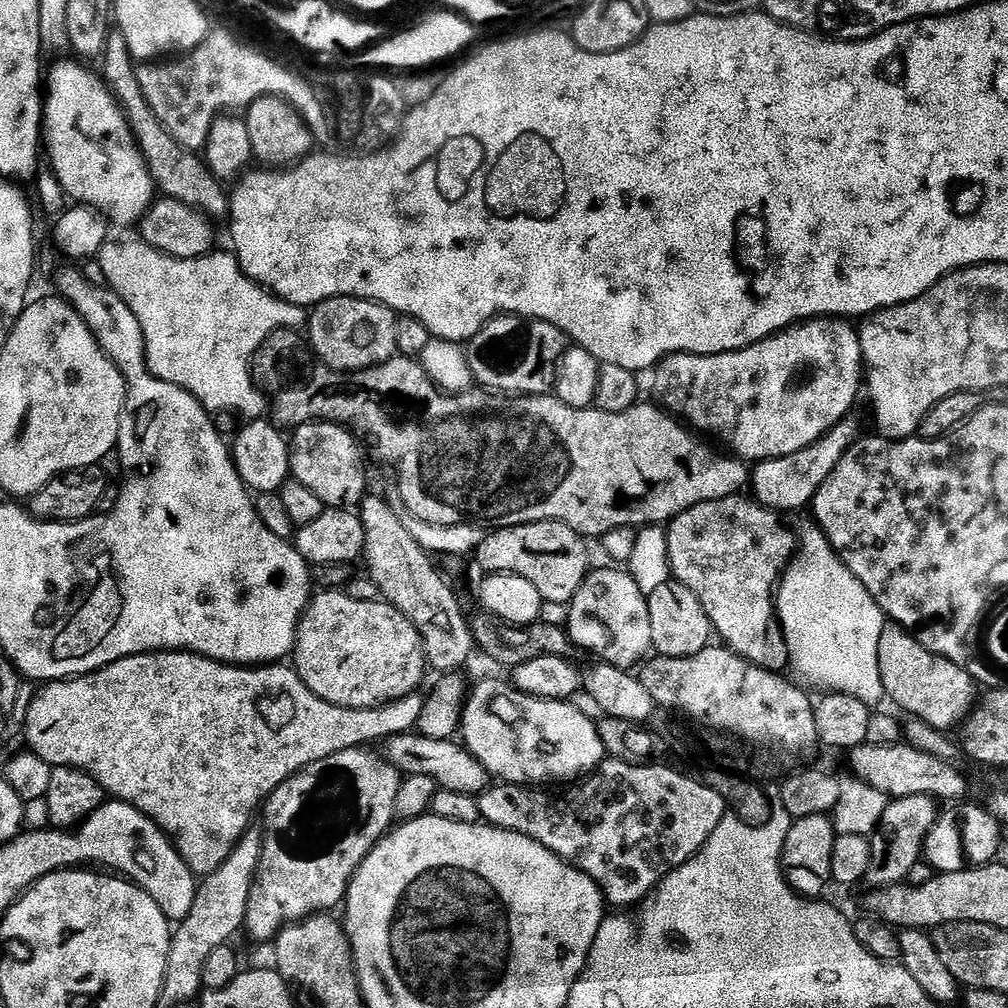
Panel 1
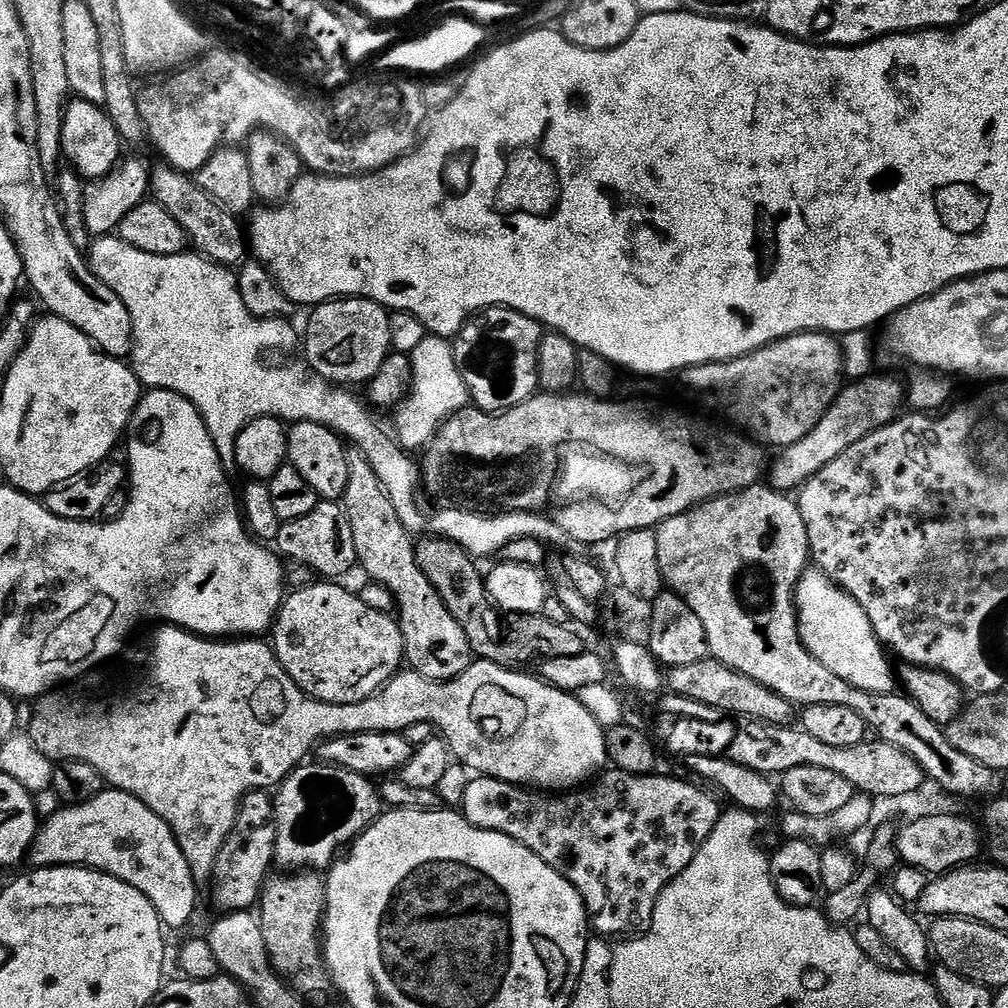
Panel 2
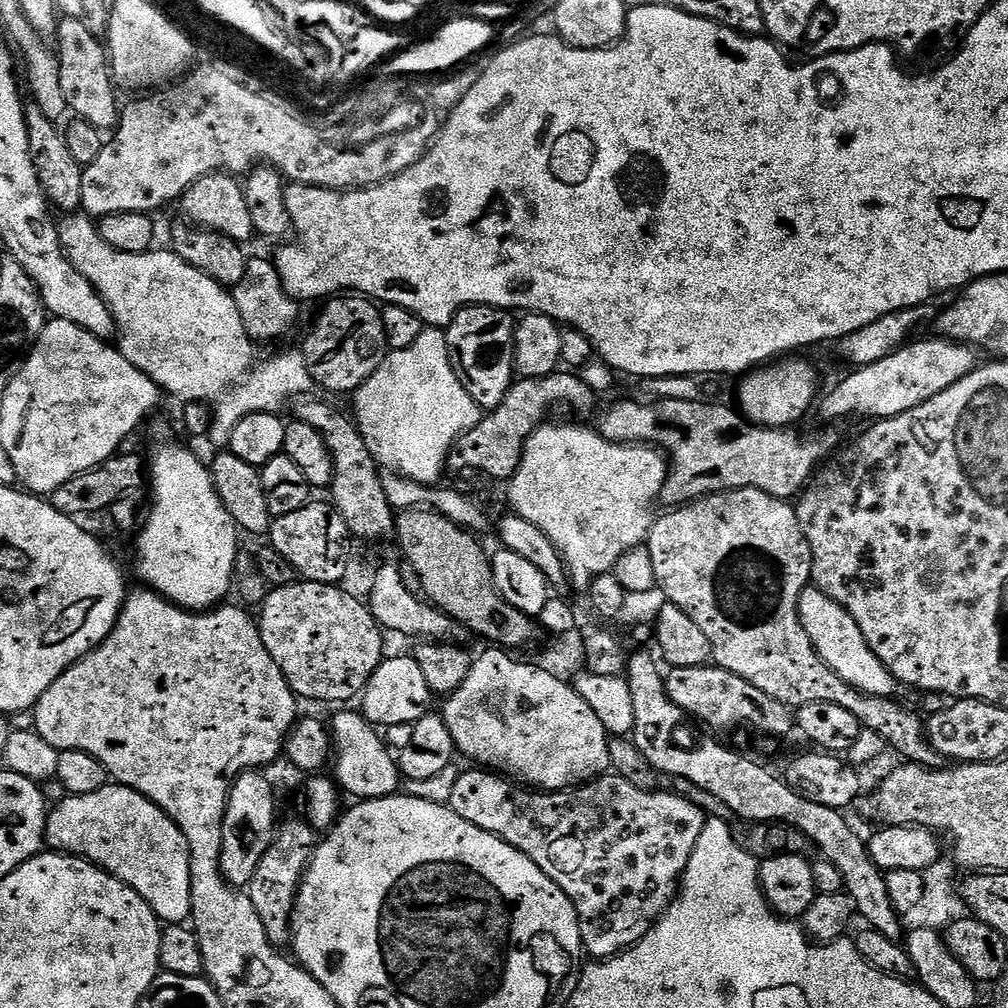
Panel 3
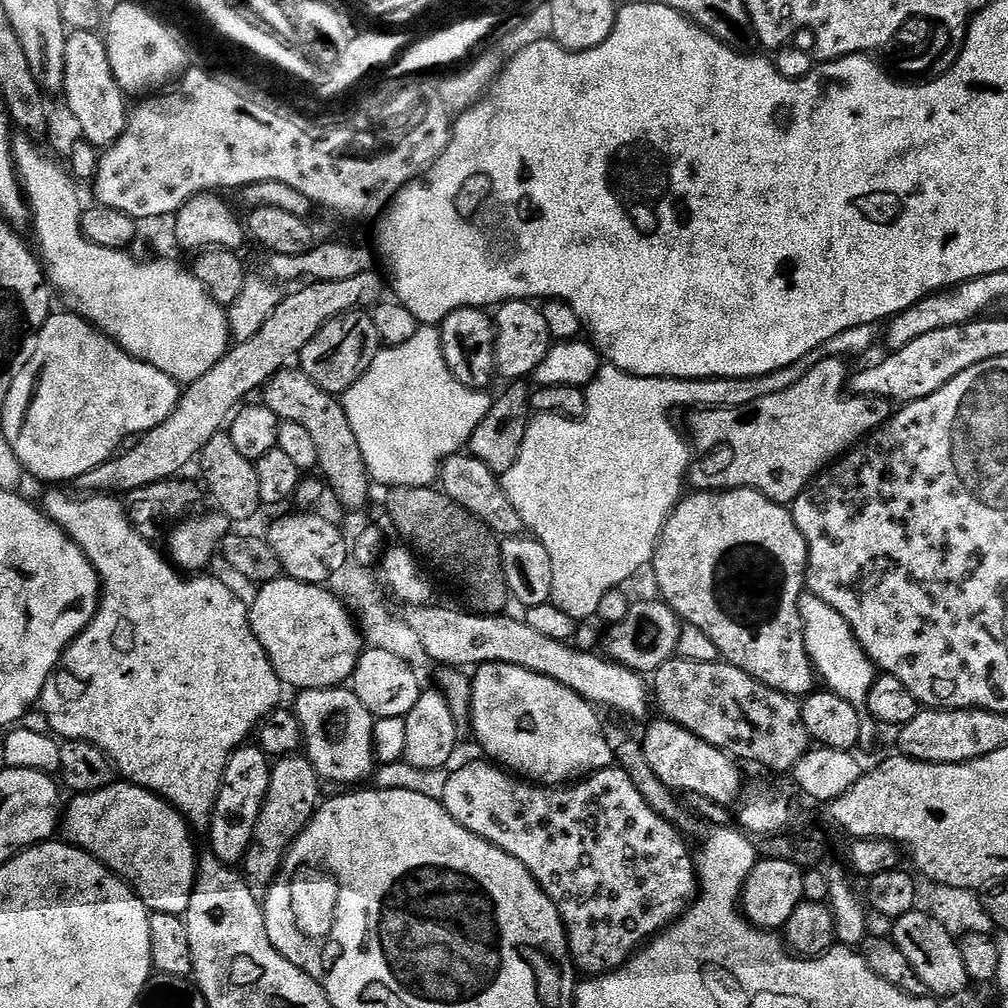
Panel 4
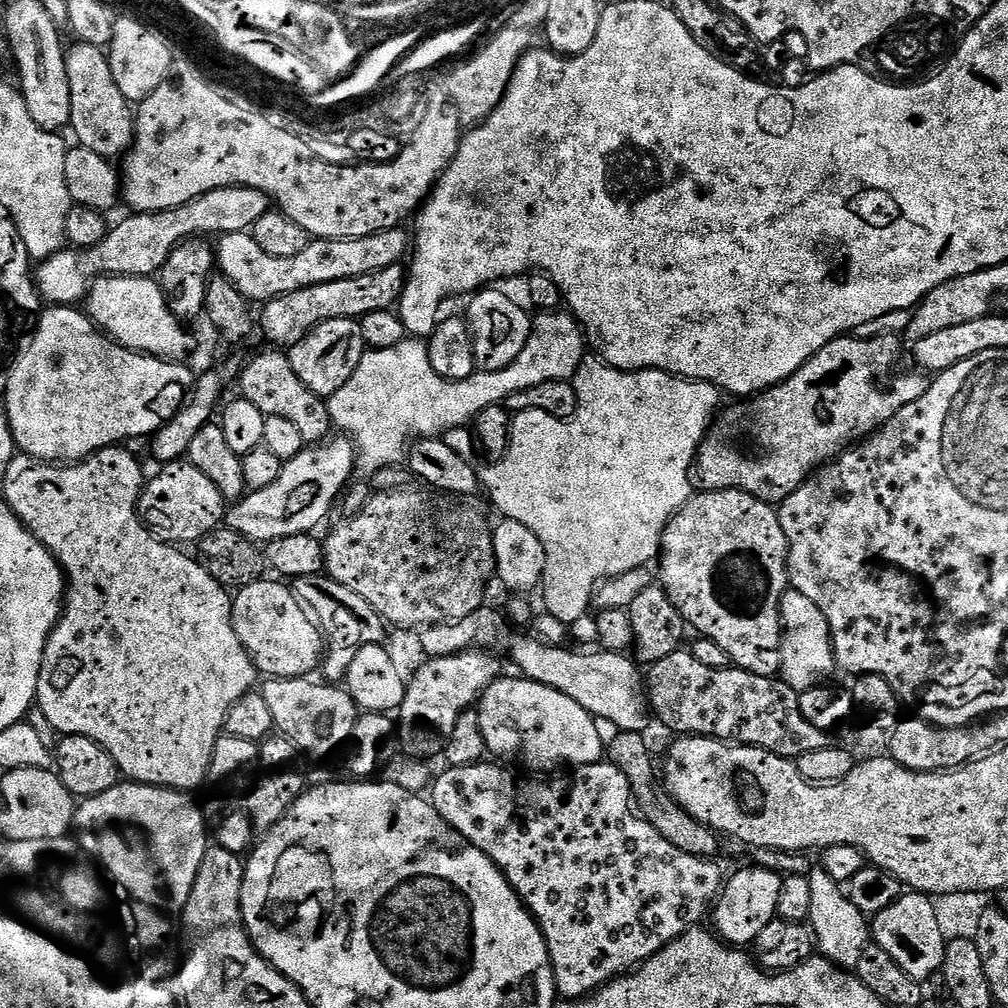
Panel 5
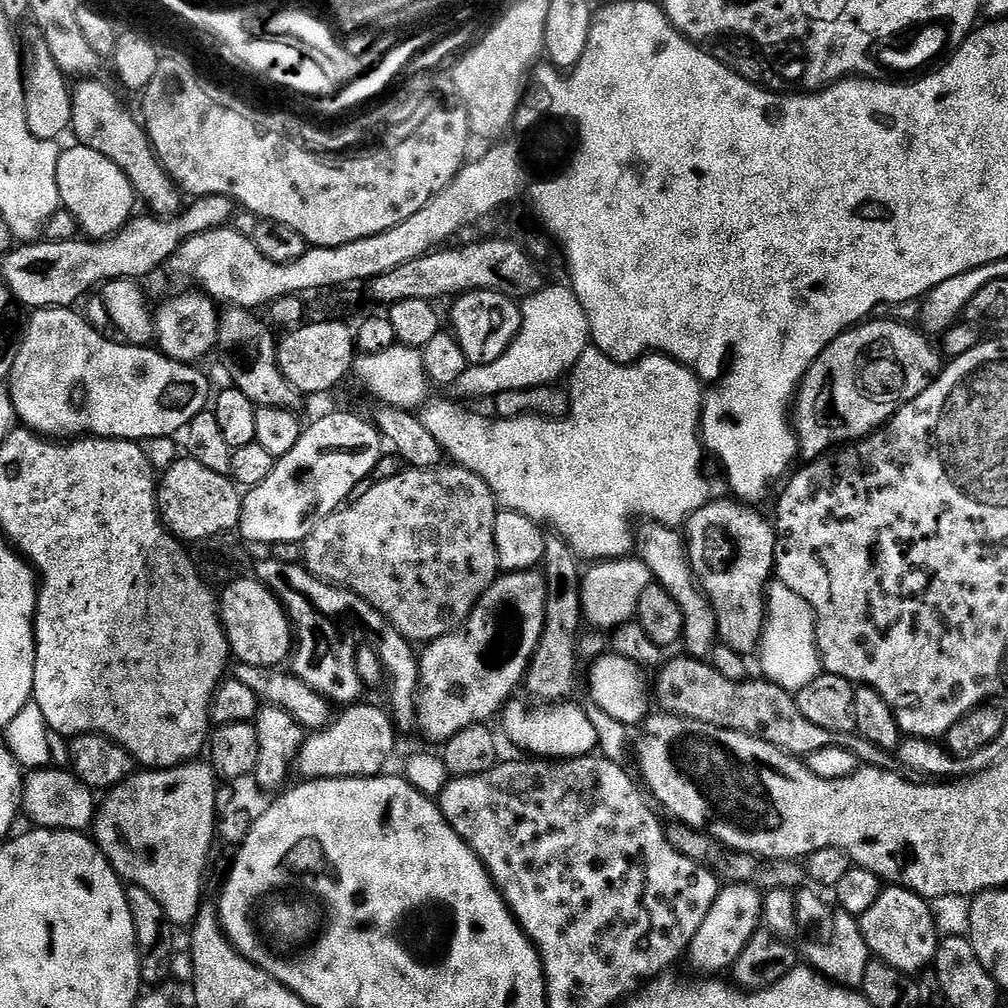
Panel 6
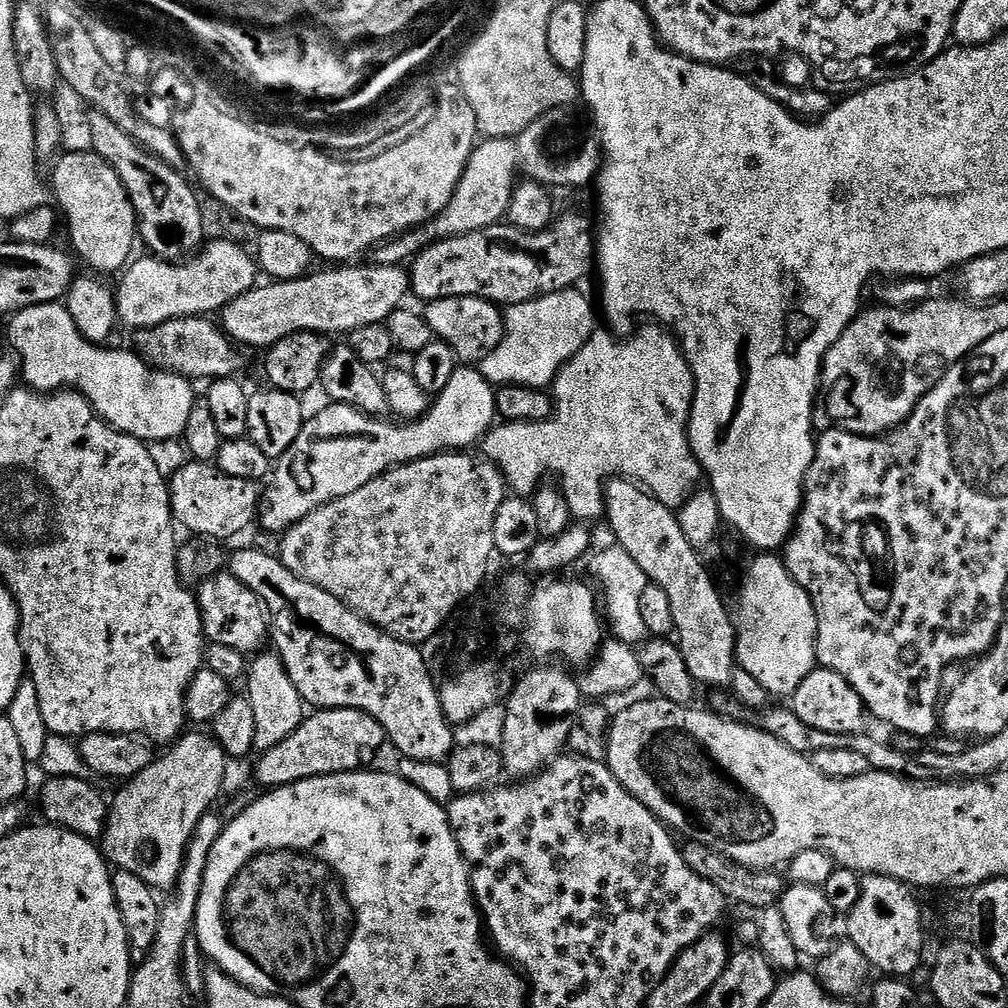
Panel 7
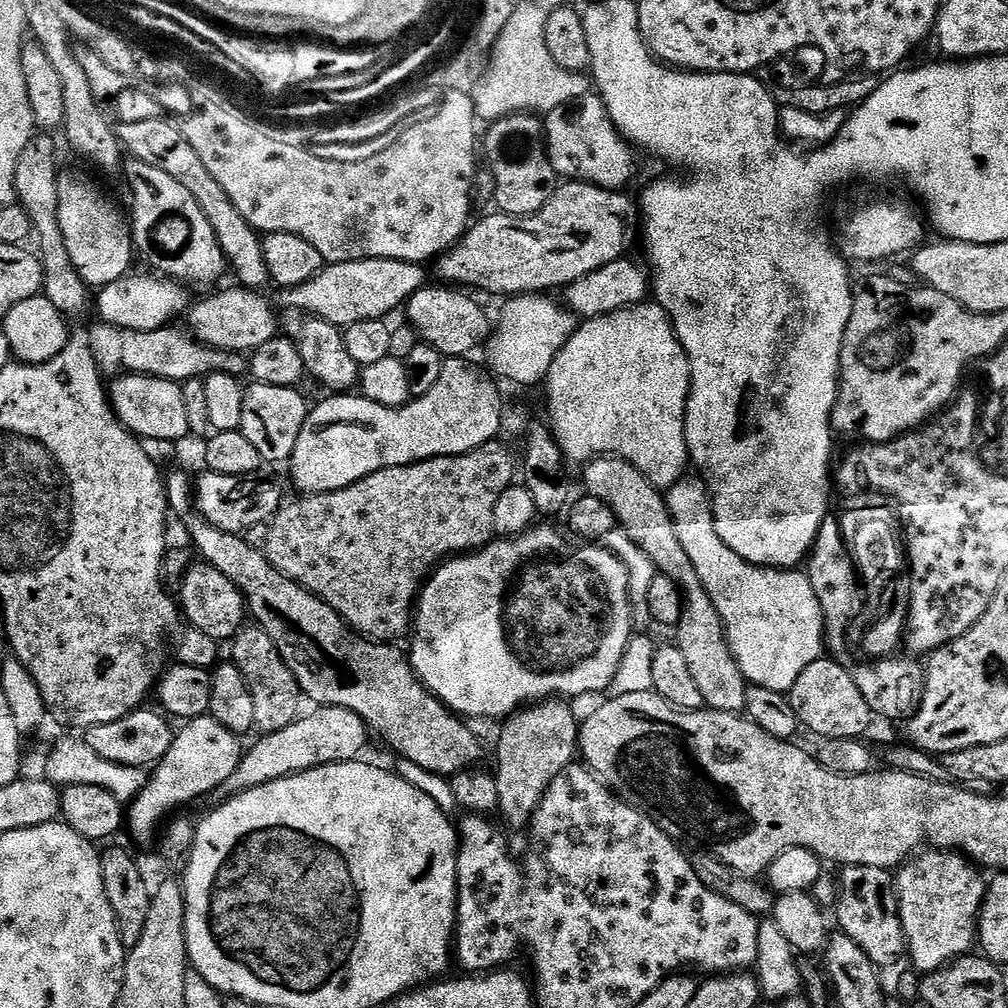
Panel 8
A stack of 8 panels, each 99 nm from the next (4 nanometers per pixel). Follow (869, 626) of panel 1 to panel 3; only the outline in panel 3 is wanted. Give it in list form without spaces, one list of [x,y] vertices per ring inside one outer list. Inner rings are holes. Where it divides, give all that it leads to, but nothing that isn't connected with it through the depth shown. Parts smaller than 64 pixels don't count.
[[[827,598],[821,599],[820,612],[807,621],[806,627],[818,655],[848,684],[853,684],[868,696],[892,696],[898,681],[881,662],[864,637],[865,629],[856,623],[852,613]]]

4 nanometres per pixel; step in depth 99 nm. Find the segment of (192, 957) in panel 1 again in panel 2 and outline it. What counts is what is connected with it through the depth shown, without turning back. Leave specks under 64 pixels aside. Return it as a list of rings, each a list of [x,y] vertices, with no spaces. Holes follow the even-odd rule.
[[[267,791],[250,792],[244,797],[236,824],[218,854],[210,887],[216,904],[225,913],[251,909],[259,901],[276,859],[274,800]]]

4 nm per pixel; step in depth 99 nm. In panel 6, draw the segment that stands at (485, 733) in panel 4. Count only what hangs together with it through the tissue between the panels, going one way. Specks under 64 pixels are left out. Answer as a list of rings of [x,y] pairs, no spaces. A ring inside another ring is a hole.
[[[520,698],[513,699],[504,705],[502,717],[504,716],[504,732],[508,740],[516,748],[521,748],[521,753],[532,758],[543,758],[546,760],[569,760],[579,756],[587,756],[595,753],[598,748],[598,724],[592,720],[580,708],[575,708],[572,702],[557,702],[551,706],[536,706],[536,709],[527,708]]]

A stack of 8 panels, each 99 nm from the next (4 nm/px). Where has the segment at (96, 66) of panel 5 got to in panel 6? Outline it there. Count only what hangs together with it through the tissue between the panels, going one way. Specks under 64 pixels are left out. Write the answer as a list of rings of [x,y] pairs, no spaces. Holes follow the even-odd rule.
[[[84,78],[77,84],[80,85],[72,88],[71,135],[76,135],[75,139],[81,145],[98,150],[116,163],[125,172],[135,195],[148,203],[149,213],[159,217],[176,215],[182,208],[182,193],[152,151],[148,133],[144,131],[141,121],[137,117],[135,120],[128,113],[127,106],[116,97],[115,90],[110,85],[103,84],[100,78]]]

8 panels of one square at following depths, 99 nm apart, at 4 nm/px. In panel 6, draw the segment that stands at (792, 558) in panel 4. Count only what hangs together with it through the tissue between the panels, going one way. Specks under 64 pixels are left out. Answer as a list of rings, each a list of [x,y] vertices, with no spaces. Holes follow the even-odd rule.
[[[712,498],[708,504],[702,506],[691,517],[687,519],[686,523],[686,547],[688,550],[688,560],[692,563],[692,572],[696,576],[696,583],[699,584],[702,591],[707,594],[710,606],[716,612],[716,631],[719,639],[723,643],[729,644],[736,652],[743,652],[745,654],[755,653],[758,645],[764,634],[764,621],[766,619],[766,593],[770,587],[770,581],[774,576],[774,569],[776,566],[776,529],[773,521],[768,520],[760,512],[755,512],[755,507],[749,506],[747,503],[741,502],[735,498],[727,498],[728,500],[717,500]]]

